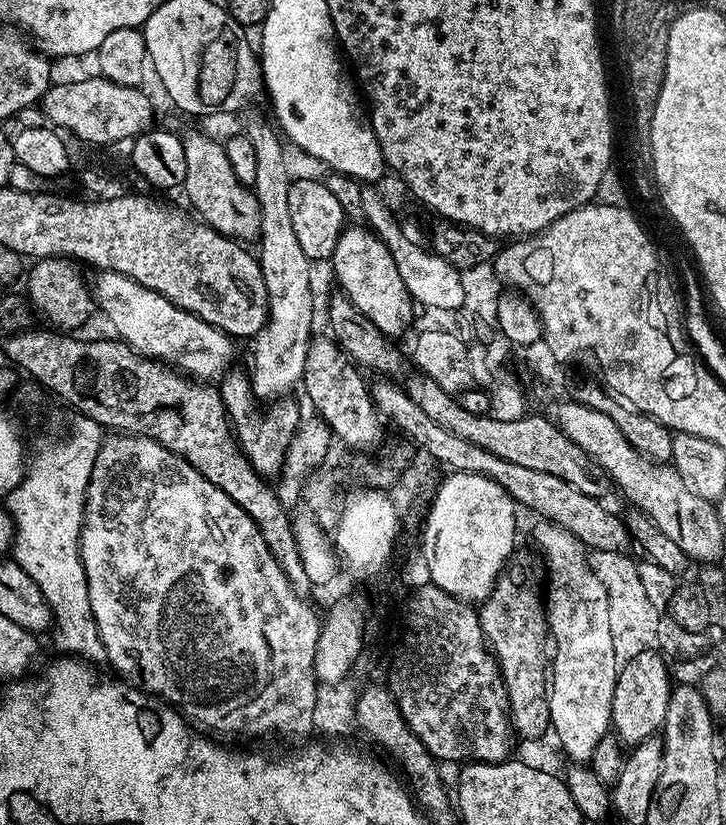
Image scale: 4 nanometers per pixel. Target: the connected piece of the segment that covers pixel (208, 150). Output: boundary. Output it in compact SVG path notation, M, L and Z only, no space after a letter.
M196 132L183 137L186 150L186 178L182 185L199 219L216 232L240 242L255 241L261 230L261 208L255 193L240 184L221 141Z

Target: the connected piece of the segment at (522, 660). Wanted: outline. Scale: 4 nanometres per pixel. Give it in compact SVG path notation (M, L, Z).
M509 563L497 576L492 592L479 605L480 625L484 639L500 663L500 673L508 688L508 711L512 713L512 726L515 735L525 740L536 739L546 731L552 722L548 705L550 676L546 669L550 664L550 633L546 615L546 600L542 588L536 585L536 576L528 564Z

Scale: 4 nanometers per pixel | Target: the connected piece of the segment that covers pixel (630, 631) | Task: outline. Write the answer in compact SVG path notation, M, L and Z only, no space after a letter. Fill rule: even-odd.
M596 548L591 549L587 555L588 565L591 570L594 571L594 576L607 588L607 597L610 600L610 635L613 636L614 654L617 663L626 663L646 650L651 651L652 649L655 649L659 642L659 628L662 612L659 605L650 601L648 592L644 589L642 580L640 580L637 561L633 561L630 558L631 555L625 553L598 550Z

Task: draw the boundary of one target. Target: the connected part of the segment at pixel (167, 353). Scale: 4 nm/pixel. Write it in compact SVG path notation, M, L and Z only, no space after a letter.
M101 269L96 278L91 281L90 287L93 294L95 305L104 312L113 328L117 331L117 337L125 344L130 345L136 352L143 356L165 362L178 369L181 373L188 375L196 380L208 382L223 377L234 358L233 339L227 333L214 327L197 315L190 314L178 306L174 306L164 295L142 286L133 279L126 278L125 275L118 274L116 271Z

